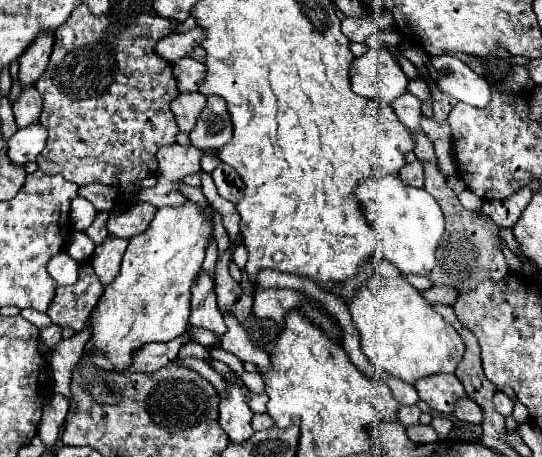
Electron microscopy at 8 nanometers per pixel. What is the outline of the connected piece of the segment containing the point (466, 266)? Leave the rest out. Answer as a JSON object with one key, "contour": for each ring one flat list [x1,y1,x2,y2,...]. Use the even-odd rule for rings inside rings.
{"contour":[[424,161,424,175,426,175,424,189,438,201,446,219,446,231,442,235,442,245,438,247,438,269,430,273,430,281,434,285,440,285,440,283,450,285,460,293,472,289,482,279,500,281,508,273,508,265,498,243,500,227,482,211,466,211,460,205,456,193,448,189,446,177,442,175,436,163]]}

